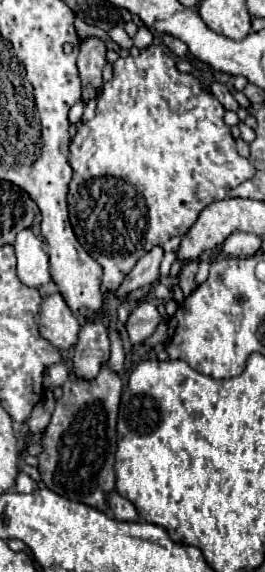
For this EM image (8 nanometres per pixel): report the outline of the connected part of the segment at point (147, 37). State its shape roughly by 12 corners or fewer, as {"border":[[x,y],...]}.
{"border":[[140,26],[134,46],[142,50],[152,42],[152,32]]}

